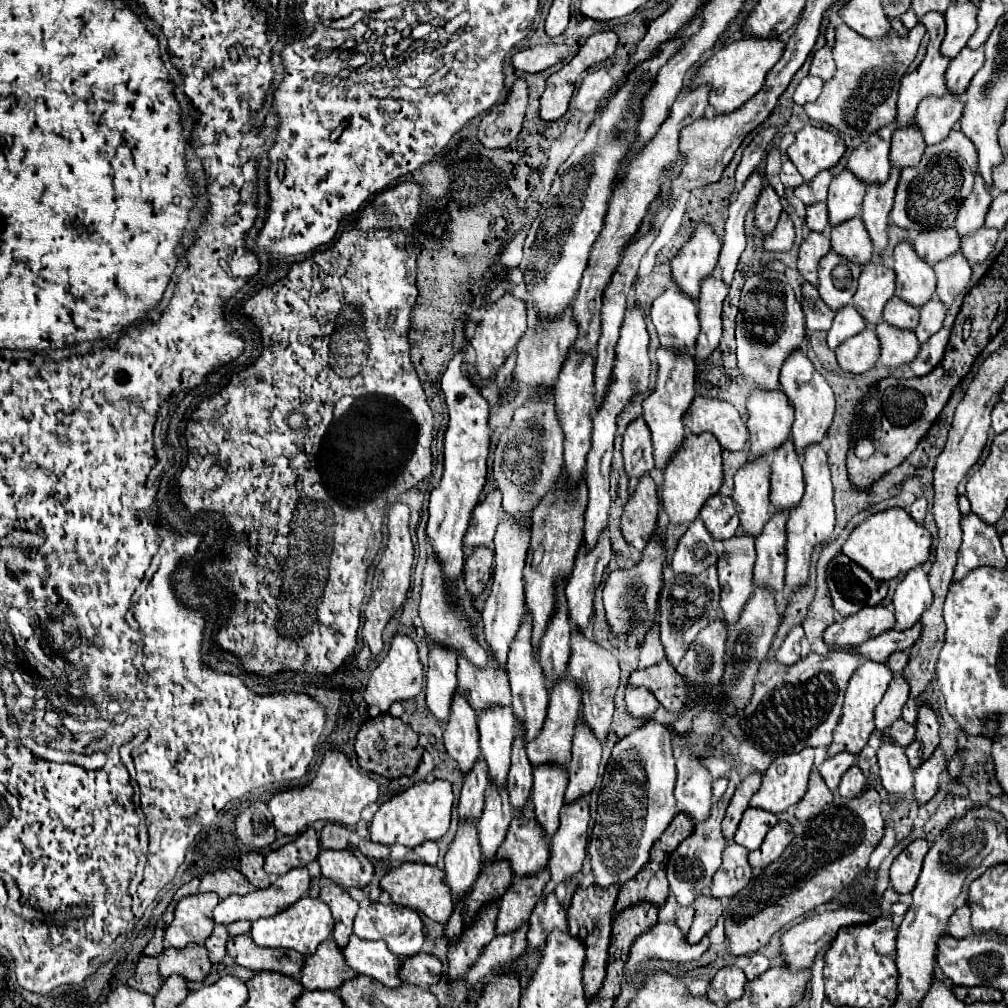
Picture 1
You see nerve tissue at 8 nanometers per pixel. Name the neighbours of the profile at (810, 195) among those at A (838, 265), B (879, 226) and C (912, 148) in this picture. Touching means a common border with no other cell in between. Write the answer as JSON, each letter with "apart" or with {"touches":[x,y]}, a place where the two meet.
{"A":"apart","B":"apart","C":"apart"}

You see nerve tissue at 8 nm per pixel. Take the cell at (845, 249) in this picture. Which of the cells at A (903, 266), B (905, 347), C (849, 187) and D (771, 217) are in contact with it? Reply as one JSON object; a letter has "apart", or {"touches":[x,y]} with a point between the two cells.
{"A":"apart","B":"apart","C":{"touches":[844,220]},"D":"apart"}

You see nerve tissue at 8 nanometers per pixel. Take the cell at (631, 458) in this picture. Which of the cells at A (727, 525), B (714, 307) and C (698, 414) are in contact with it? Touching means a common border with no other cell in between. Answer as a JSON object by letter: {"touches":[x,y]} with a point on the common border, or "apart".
{"A":"apart","B":"apart","C":"apart"}

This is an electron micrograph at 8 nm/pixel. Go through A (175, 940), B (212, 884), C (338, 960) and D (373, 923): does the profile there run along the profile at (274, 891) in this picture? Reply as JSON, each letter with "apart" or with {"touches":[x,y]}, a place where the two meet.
{"A":{"touches":[213,911]},"B":{"touches":[237,895]},"C":"apart","D":"apart"}

